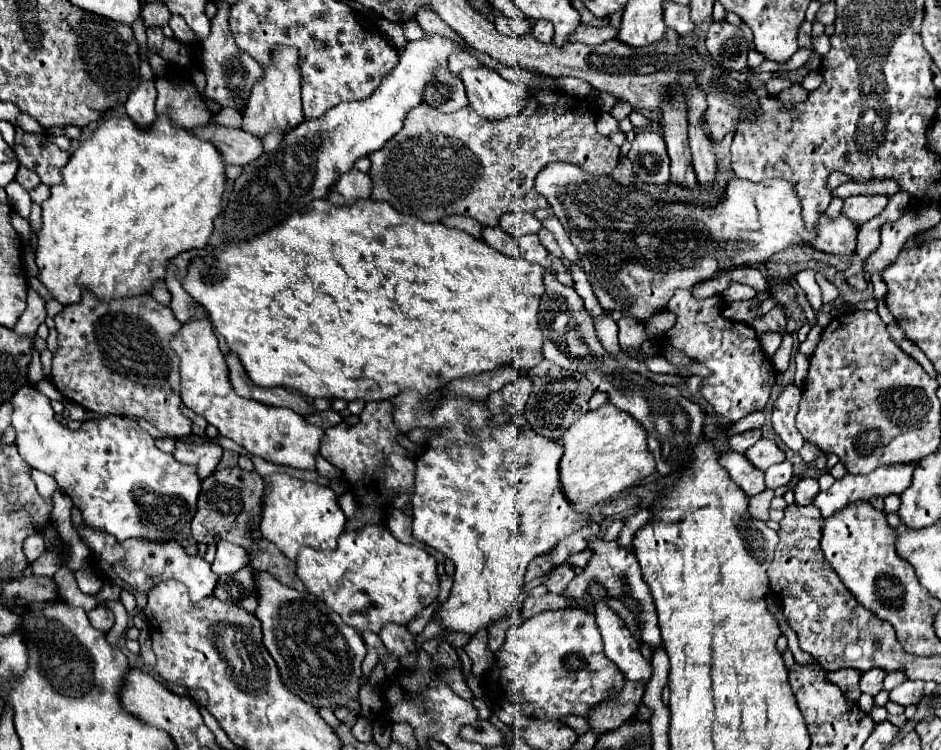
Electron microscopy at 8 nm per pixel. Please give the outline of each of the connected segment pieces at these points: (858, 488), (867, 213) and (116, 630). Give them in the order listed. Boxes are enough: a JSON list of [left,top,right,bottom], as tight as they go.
[[813,463,915,517],[841,195,887,227],[102,601,129,643]]

